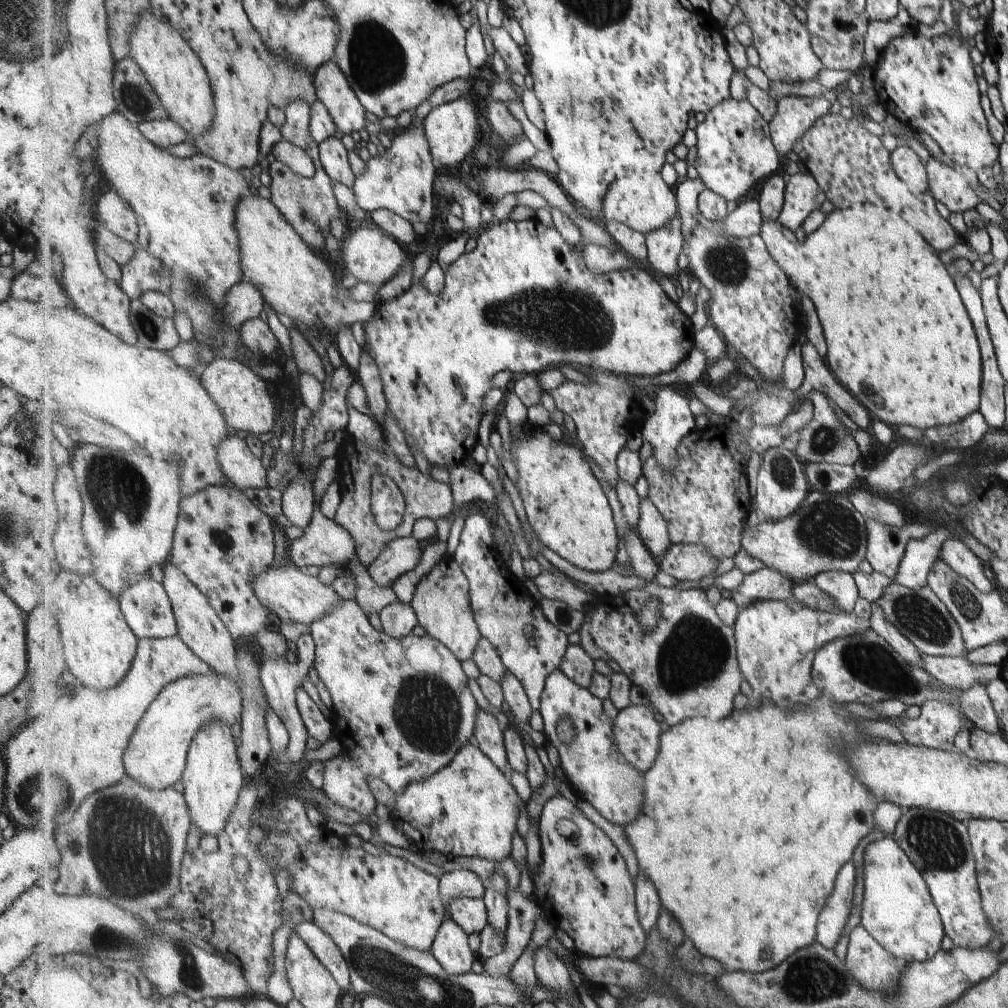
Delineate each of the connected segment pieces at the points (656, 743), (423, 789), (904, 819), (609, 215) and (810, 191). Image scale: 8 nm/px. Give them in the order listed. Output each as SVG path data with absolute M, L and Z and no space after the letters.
M629 705L616 716L614 731L620 751L646 773L662 747L663 732L653 710L648 705Z
M475 742L467 743L447 767L436 775L415 781L405 791L396 794L391 821L419 852L441 851L451 857L479 856L491 860L507 860L512 856L512 842L517 833L519 806L526 806L504 772Z
M911 807L897 819L892 839L923 874L931 900L940 911L944 934L949 936L953 947L971 950L985 948L994 932L980 905L975 858L968 839L967 823L939 811Z
M657 174L657 176L639 176L639 178L621 178L621 180L614 180L610 184L604 196L603 212L605 212L607 222L622 222L648 235L657 229L673 223L673 217L678 212L678 198L675 188L671 188L661 174Z
M797 172L788 177L785 184L785 200L779 212L779 222L797 232L809 213L821 208L825 191L809 172Z

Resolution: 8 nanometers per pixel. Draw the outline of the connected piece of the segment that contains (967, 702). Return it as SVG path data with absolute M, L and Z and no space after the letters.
M976 684L960 692L958 695L961 713L973 726L985 733L1000 732L998 718L995 716L991 701L983 685Z

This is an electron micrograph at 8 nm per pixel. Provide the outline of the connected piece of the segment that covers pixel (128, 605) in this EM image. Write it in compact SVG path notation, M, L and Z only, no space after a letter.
M151 574L123 589L119 600L125 618L139 640L164 639L177 635L177 622L175 622L175 614L171 608L171 600L169 600L163 584L157 582Z

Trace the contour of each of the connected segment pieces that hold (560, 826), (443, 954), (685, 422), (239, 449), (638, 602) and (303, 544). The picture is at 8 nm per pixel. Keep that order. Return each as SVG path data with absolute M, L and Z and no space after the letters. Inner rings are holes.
M557 795L543 809L538 826L542 842L542 868L533 881L535 900L545 918L561 928L575 944L575 950L587 957L616 956L637 960L648 942L636 905L636 884L621 851L609 835L567 798Z
M445 918L437 933L432 953L451 974L468 973L478 953L469 946L469 933L453 918Z
M675 386L662 387L654 398L656 410L641 426L642 435L645 441L649 441L653 446L653 455L660 460L660 463L668 470L674 473L676 469L676 450L681 441L689 436L701 424L693 414L690 407L690 400L681 396Z
M229 434L220 442L218 461L226 472L228 484L242 491L246 488L266 488L268 485L268 466L263 458L257 458L245 439Z
M648 584L641 589L632 589L622 595L597 594L585 611L585 620L581 630L583 648L594 660L614 660L621 670L627 673L633 684L640 686L649 695L656 712L673 727L689 719L692 715L724 719L735 710L735 696L741 692L743 674L736 645L734 627L727 626L716 612L715 606L708 600L708 593L701 588L680 590ZM648 596L656 596L660 602L658 625L652 631L646 631L640 623L640 614Z
M319 508L313 516L313 522L307 526L307 530L304 531L304 535L297 540L288 543L287 554L290 558L290 564L300 569L305 569L311 565L321 566L336 566L340 573L346 571L346 567L349 564L349 560L357 555L357 543L356 538L351 534L351 531L338 523L335 518L327 518Z

